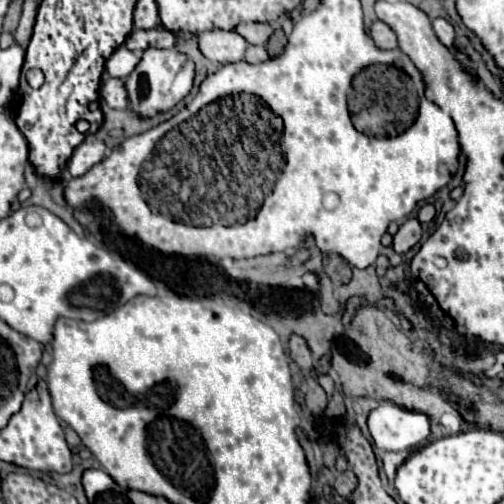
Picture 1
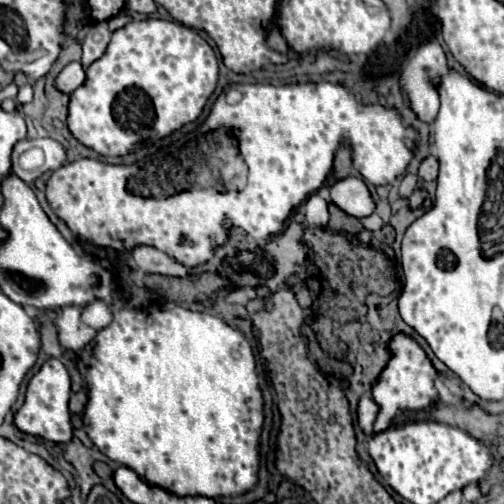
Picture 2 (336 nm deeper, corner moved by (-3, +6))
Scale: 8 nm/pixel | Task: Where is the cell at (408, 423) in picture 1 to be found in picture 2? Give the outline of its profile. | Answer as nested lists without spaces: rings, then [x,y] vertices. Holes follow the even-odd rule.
[[[362,396],[358,404],[358,422],[366,434],[372,434],[372,424],[380,412],[380,406],[374,402],[372,396]]]

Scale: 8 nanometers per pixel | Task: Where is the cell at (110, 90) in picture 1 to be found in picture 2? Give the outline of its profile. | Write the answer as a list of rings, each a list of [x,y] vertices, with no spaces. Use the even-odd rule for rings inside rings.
[[[72,62],[68,64],[56,78],[56,86],[58,90],[72,94],[78,86],[82,86],[86,82],[86,70],[82,66],[82,62]]]

